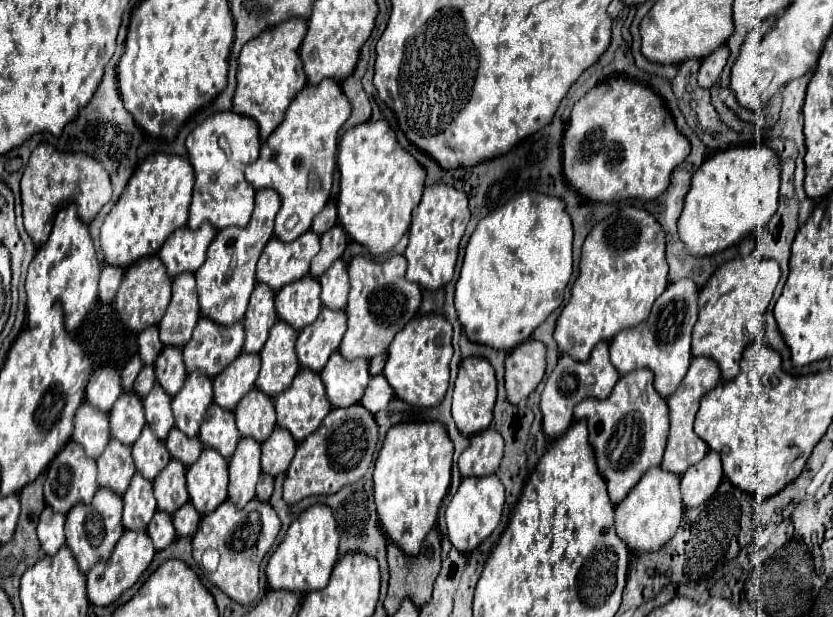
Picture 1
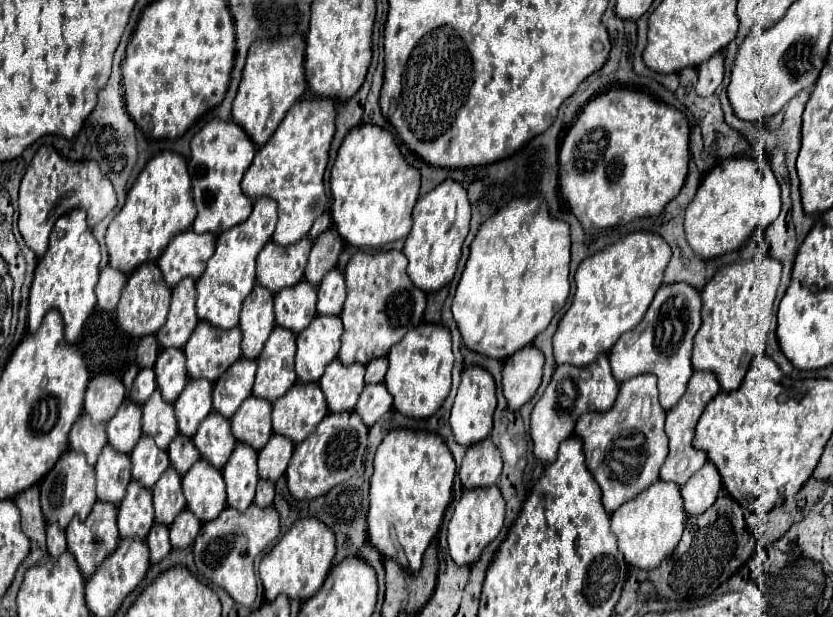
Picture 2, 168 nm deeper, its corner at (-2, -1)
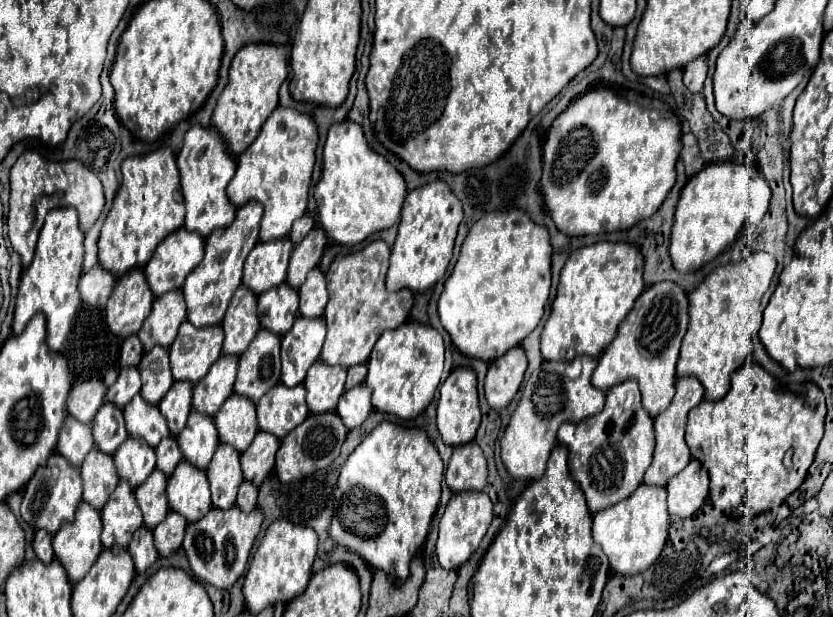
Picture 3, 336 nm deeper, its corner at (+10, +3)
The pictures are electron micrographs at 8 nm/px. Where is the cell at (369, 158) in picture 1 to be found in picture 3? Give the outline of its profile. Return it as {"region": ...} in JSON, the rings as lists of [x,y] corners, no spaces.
{"region":[[[345,119],[329,127],[327,141],[323,147],[323,173],[315,187],[317,217],[327,239],[341,243],[341,245],[357,245],[365,241],[369,235],[393,227],[401,219],[401,207],[403,207],[405,195],[407,195],[407,187],[405,187],[403,175],[385,157],[369,149],[359,123]]]}

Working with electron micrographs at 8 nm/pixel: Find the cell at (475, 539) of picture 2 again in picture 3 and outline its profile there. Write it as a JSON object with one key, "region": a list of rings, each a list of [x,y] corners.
{"region":[[[455,493],[447,503],[447,509],[439,521],[437,537],[437,559],[443,569],[459,569],[479,547],[493,519],[493,503],[487,493]]]}

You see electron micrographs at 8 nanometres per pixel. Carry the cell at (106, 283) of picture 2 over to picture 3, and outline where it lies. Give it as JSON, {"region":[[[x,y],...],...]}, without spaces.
{"region":[[[95,265],[89,273],[83,273],[79,279],[79,293],[83,303],[91,307],[99,307],[99,309],[105,307],[109,293],[113,291],[113,285],[115,285],[113,273]]]}

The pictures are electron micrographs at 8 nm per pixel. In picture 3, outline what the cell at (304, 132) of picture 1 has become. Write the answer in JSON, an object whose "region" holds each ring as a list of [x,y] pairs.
{"region":[[[277,107],[265,121],[257,139],[249,145],[241,157],[237,157],[237,171],[227,185],[229,203],[241,207],[249,201],[263,205],[261,241],[273,241],[287,237],[293,221],[303,217],[307,209],[307,195],[311,183],[311,171],[315,163],[317,125],[309,115],[295,109]]]}

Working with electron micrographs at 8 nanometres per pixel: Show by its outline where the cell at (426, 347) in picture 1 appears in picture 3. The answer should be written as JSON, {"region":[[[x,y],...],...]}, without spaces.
{"region":[[[407,321],[401,327],[393,331],[383,331],[373,347],[373,353],[367,361],[367,377],[365,387],[371,389],[371,403],[377,411],[397,415],[401,419],[415,419],[419,413],[425,411],[425,407],[431,403],[437,385],[441,381],[443,373],[443,339],[437,329],[431,325],[419,323],[419,321]]]}

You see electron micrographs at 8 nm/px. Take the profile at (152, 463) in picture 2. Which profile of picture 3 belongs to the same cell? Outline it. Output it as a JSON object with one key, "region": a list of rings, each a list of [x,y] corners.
{"region":[[[127,439],[113,455],[115,467],[121,479],[125,479],[133,489],[139,487],[149,473],[155,469],[155,451],[141,439]]]}

